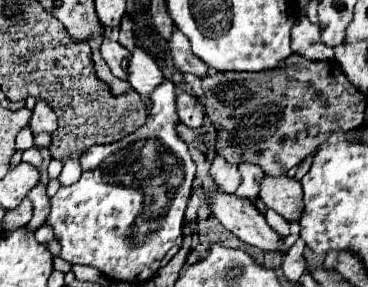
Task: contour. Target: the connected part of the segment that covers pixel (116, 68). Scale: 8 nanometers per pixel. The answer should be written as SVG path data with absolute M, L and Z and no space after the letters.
M104 38L100 50L102 50L102 58L110 66L112 74L118 76L120 80L126 80L128 78L128 72L126 72L126 66L124 64L126 64L126 60L130 60L130 52L124 46L120 46L118 42L108 40L108 38Z

